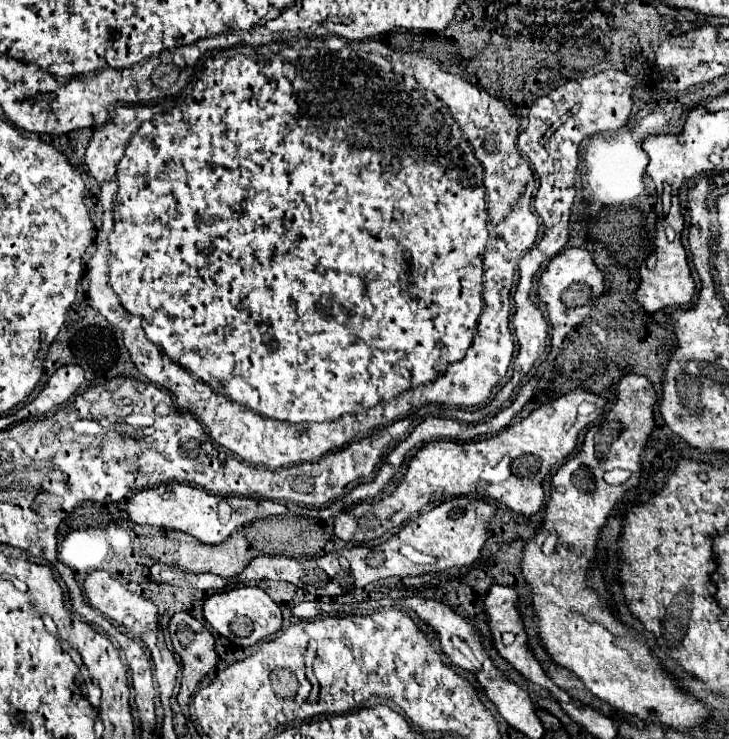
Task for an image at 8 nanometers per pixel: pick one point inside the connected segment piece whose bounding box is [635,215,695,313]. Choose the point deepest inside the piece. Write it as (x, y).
(669, 285)

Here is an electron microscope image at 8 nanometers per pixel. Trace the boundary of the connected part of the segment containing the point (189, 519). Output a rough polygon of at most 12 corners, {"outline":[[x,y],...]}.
{"outline":[[161,485],[127,501],[129,519],[219,543],[236,523],[217,519],[219,497]]}

